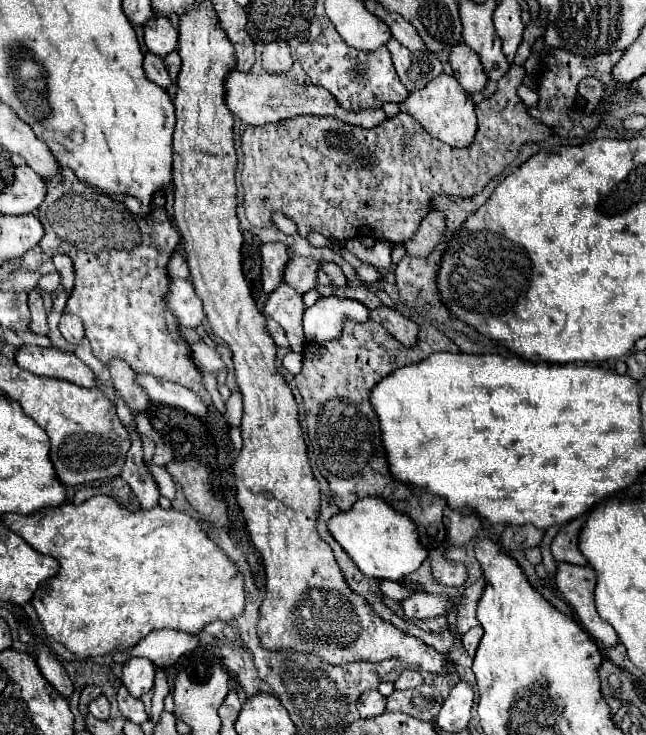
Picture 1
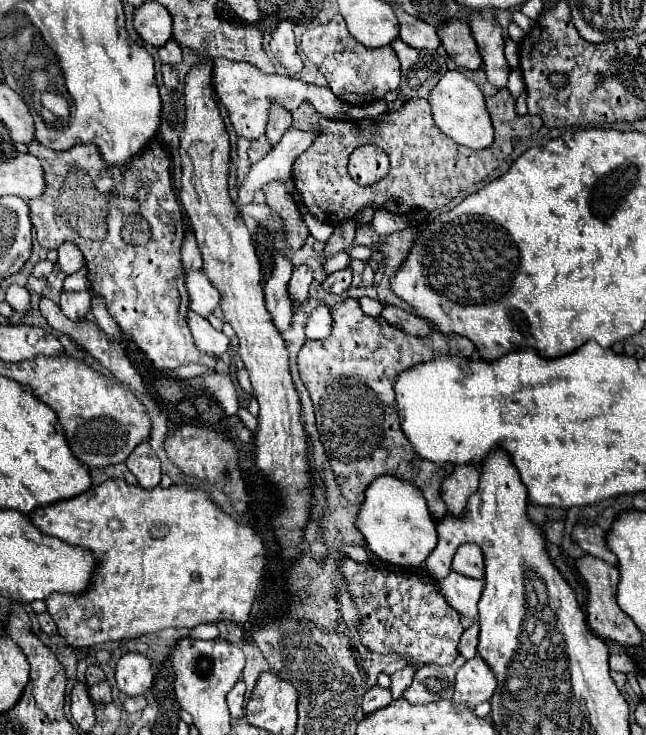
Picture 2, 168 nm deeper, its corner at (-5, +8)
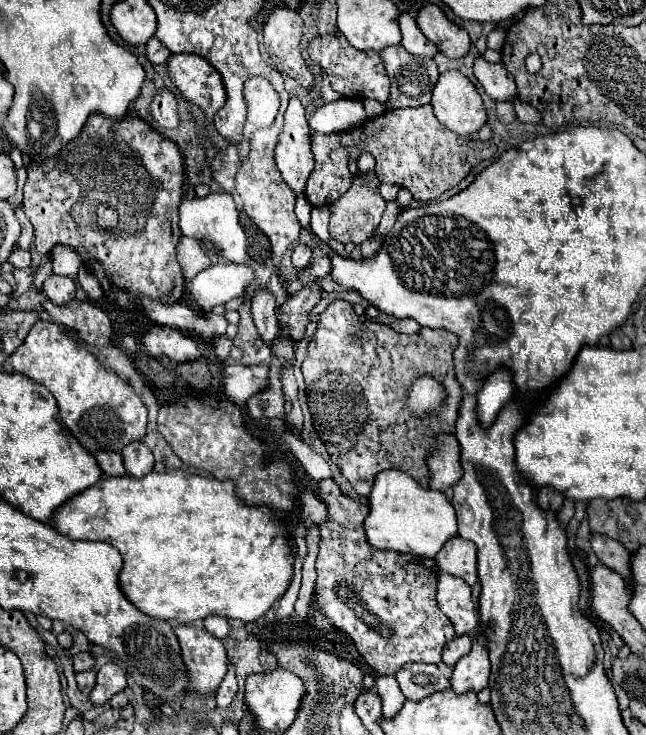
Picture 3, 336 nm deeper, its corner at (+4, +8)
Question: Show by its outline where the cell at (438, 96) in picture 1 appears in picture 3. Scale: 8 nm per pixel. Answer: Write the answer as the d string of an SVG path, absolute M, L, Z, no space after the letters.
M449 70L439 74L439 80L433 88L433 98L431 98L431 106L435 110L437 120L451 132L455 132L461 140L469 140L473 134L477 134L481 130L481 126L487 122L487 112L483 106L483 100L477 92L477 88L471 84L471 80L467 76L463 76L457 70Z

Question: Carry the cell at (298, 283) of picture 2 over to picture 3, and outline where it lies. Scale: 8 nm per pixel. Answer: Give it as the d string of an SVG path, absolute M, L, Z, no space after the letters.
M297 244L295 250L293 250L293 256L291 256L293 266L295 268L305 268L309 264L309 260L311 260L311 252L313 252L313 248L309 248L305 244Z

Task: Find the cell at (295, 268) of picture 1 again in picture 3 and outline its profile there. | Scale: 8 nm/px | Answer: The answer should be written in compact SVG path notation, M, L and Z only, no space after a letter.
M369 172L363 178L353 178L353 186L349 188L347 196L341 196L341 200L337 200L333 206L329 206L329 210L331 210L329 232L339 234L339 242L361 244L373 236L375 228L379 226L381 214L385 212L385 204L387 204L387 200L375 192L377 186L379 186L379 180L377 180L375 172Z

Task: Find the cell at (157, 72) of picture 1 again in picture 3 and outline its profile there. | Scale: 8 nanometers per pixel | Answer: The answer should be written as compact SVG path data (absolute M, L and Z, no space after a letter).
M165 86L155 92L155 98L151 102L151 116L161 128L177 128L179 116L177 116L177 100L173 92Z

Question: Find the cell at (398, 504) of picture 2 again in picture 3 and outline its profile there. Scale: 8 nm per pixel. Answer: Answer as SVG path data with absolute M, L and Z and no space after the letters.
M383 470L375 476L369 494L369 514L365 518L367 542L375 550L393 550L433 558L441 546L457 534L455 512L443 492L421 488L411 476L399 470Z

